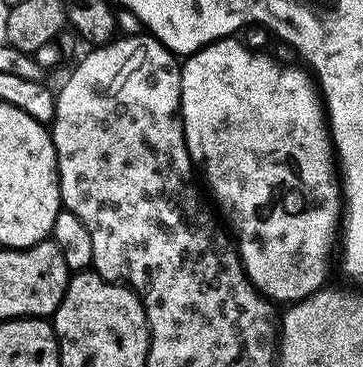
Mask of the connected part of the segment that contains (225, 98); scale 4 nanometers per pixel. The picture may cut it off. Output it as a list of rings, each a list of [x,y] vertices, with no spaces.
[[[237,37],[219,38],[210,42],[189,55],[181,63],[182,68],[182,131],[186,137],[186,147],[190,153],[190,160],[195,167],[206,177],[210,190],[214,193],[216,201],[222,205],[226,213],[225,221],[238,229],[237,248],[242,257],[242,266],[250,277],[250,282],[264,297],[275,304],[293,304],[327,285],[326,277],[330,274],[330,257],[336,254],[336,239],[340,234],[340,223],[344,218],[344,195],[340,185],[340,174],[336,169],[336,151],[330,136],[330,128],[324,103],[315,79],[301,65],[281,66],[274,58],[269,58],[268,53],[250,49]]]

